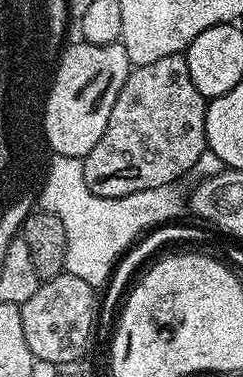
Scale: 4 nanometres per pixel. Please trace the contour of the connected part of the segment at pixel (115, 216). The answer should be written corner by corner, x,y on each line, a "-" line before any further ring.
56,155
47,166
43,186
39,191
38,203
43,210
54,213
58,221
66,228
66,261
65,272
74,277
82,277
94,289
100,289
112,278
113,270
120,258
133,243
137,242
149,229
157,225
168,225
180,215
180,206
186,203
185,196
180,196
179,186
155,187
153,191
130,193
121,199
107,199
90,193
90,185
86,185
83,159

